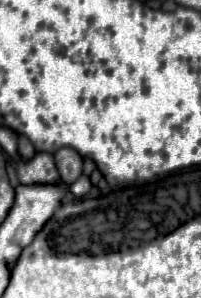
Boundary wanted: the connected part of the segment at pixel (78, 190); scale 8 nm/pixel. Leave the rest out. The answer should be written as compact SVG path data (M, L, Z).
M79 176L79 178L77 178L77 182L73 182L69 190L73 192L73 196L75 196L75 198L83 198L83 196L89 192L89 188L91 188L89 178L87 178L87 176Z

